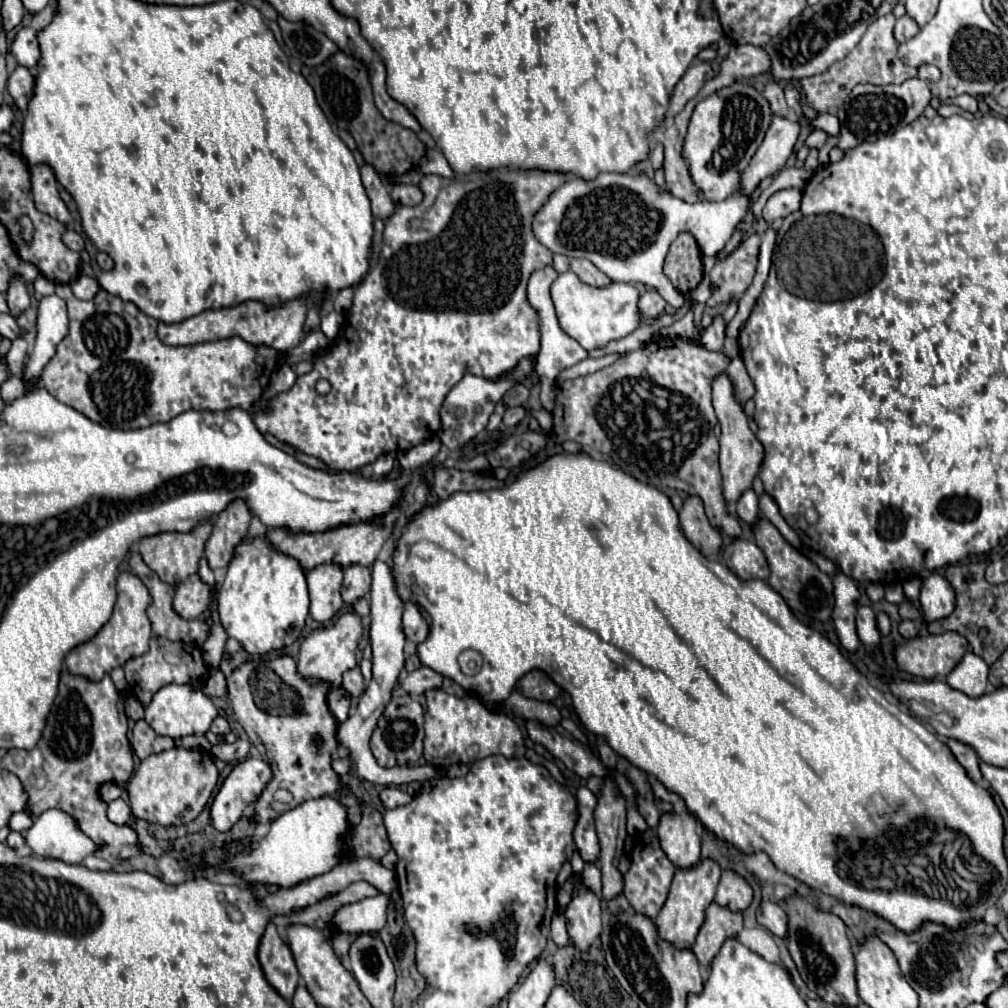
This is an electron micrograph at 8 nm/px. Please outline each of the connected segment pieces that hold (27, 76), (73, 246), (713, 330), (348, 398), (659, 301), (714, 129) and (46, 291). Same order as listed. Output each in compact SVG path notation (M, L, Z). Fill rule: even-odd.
M17 67L11 75L9 75L9 81L7 81L7 91L13 99L13 105L19 109L19 111L25 111L27 109L27 103L33 95L33 85L35 85L35 79L31 75L29 69L25 67Z
M65 231L65 233L63 233L63 243L65 243L71 251L77 251L77 253L85 249L83 237L81 237L79 233L75 233L75 231Z
M715 315L713 323L701 331L701 345L709 351L721 351L725 341L725 321L723 315Z
M501 167L501 169L489 169L489 171L473 171L469 175L457 175L453 179L443 179L437 175L425 175L419 183L425 199L417 207L397 207L395 213L389 217L385 223L383 231L383 247L379 261L371 271L365 275L365 279L357 285L355 297L353 297L353 307L351 307L351 317L347 319L347 325L343 333L335 339L335 345L319 355L315 359L315 367L311 373L305 373L297 379L297 383L285 391L279 393L275 399L267 401L269 413L257 413L253 423L259 429L261 435L271 433L283 443L293 445L295 449L319 457L327 465L335 469L357 469L363 467L371 461L375 461L379 455L387 451L407 451L415 445L419 445L425 439L431 439L439 429L439 407L449 393L449 389L463 379L465 373L481 375L481 377L499 377L501 373L513 369L519 359L523 357L537 357L539 353L539 317L535 315L535 309L527 303L527 279L531 277L533 271L539 267L547 267L553 263L553 253L543 247L533 231L531 231L531 219L535 217L535 211L543 207L543 203L549 199L549 195L561 187L567 181L567 175L559 171L543 171L543 169L515 169L515 167ZM325 377L331 383L331 393L319 395L315 391L317 379Z
M651 289L639 297L639 309L643 311L645 321L653 321L655 317L659 317L665 311L665 305L667 301L657 291L651 291Z
M733 83L711 97L703 99L689 121L689 129L683 143L683 159L689 167L689 175L699 187L705 201L723 201L737 193L741 171L749 165L757 147L761 145L771 123L771 109L763 93L751 83Z
M39 275L37 281L35 281L35 291L41 293L41 295L53 295L55 293L55 283L51 283L49 279Z

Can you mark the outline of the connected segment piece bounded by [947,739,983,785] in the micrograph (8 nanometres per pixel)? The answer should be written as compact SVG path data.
M949 739L947 741L947 747L951 749L951 753L955 755L955 759L957 759L957 763L967 771L967 775L975 781L975 783L983 783L983 777L981 777L981 771L979 771L979 757L977 757L977 753L969 747L969 745L965 745L965 743L961 743L961 741L955 741L955 739Z

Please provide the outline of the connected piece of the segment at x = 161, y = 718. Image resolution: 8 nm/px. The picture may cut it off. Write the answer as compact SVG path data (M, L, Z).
M165 685L145 707L145 721L151 725L151 729L171 739L181 739L185 735L205 735L215 717L217 707L213 705L213 701L193 685Z

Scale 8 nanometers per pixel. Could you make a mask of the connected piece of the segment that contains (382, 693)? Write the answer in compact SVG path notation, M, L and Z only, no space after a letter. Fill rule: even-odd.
M375 559L375 563L371 565L373 571L373 583L371 583L371 647L373 647L373 679L367 685L365 693L359 699L357 711L355 715L351 715L347 721L339 723L339 743L343 747L347 747L351 751L351 759L355 763L357 775L361 779L367 779L375 785L389 786L389 785L407 785L411 781L429 781L429 779L437 779L439 773L435 767L431 765L423 765L423 767L379 767L375 757L369 751L369 739L373 729L377 727L377 719L383 713L383 709L387 707L387 703L391 701L391 691L397 683L397 677L403 669L403 645L405 645L405 635L403 635L403 625L401 625L401 613L403 613L403 601L397 593L395 587L395 577L393 571L387 563Z

